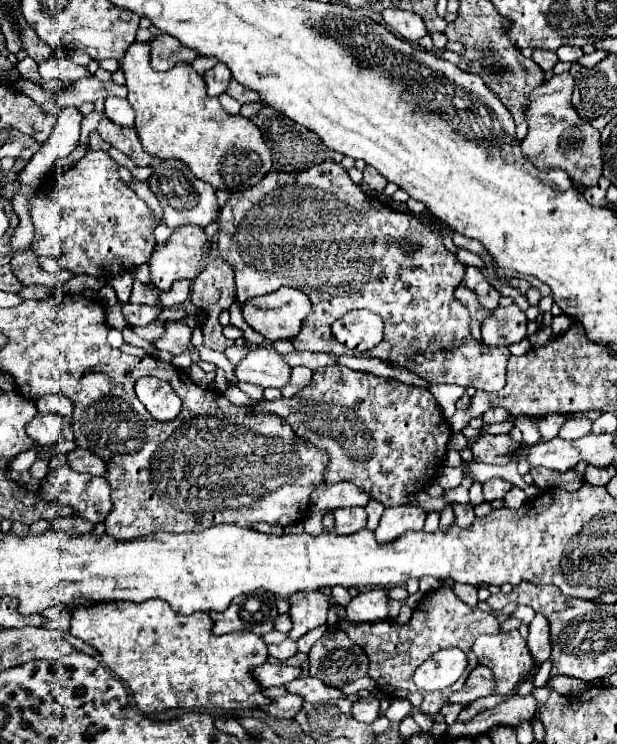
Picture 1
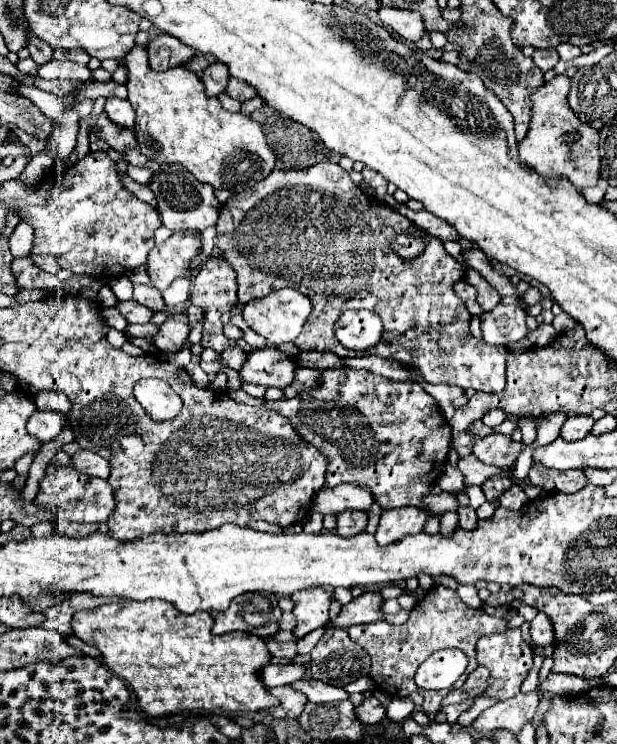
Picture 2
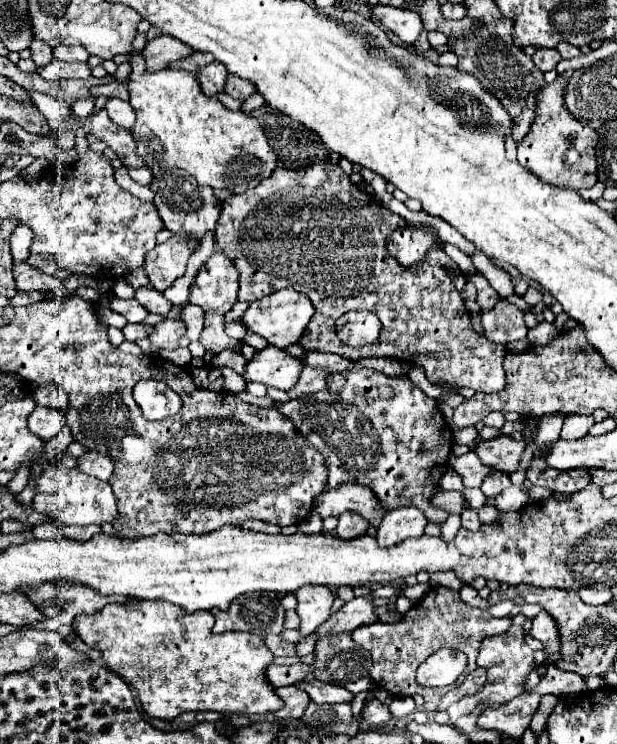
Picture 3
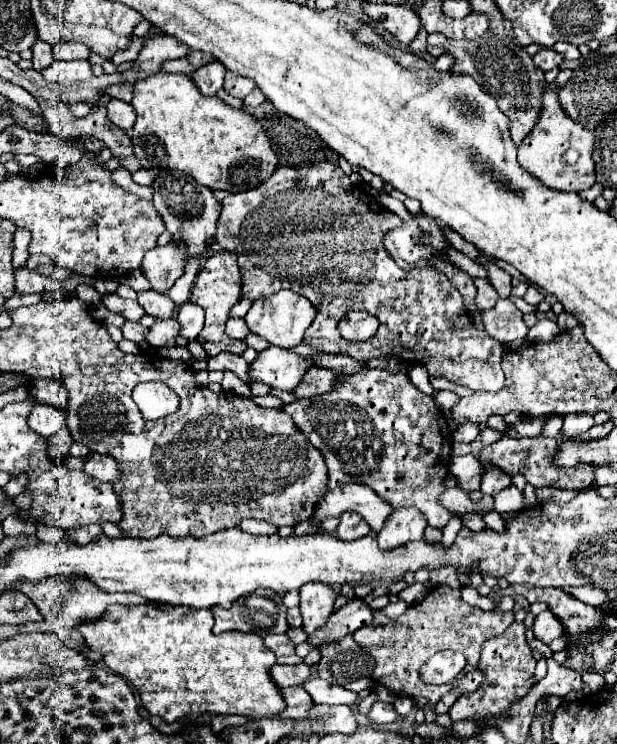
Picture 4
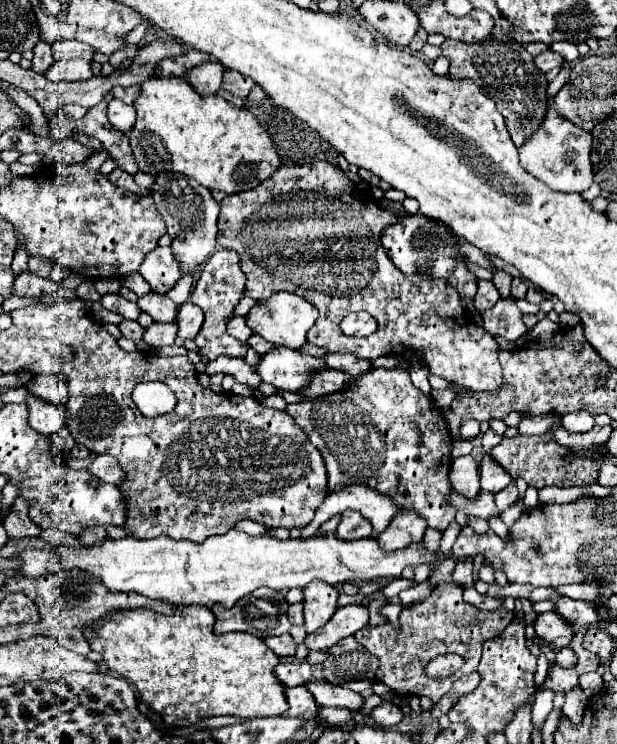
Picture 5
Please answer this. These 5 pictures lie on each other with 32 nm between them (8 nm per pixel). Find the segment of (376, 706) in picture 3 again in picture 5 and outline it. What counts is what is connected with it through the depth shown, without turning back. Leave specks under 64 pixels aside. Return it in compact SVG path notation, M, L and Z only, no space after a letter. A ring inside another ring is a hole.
M384 702L384 704L376 706L376 708L372 708L370 718L372 718L378 726L396 726L398 722L402 722L404 714L398 710L396 704Z

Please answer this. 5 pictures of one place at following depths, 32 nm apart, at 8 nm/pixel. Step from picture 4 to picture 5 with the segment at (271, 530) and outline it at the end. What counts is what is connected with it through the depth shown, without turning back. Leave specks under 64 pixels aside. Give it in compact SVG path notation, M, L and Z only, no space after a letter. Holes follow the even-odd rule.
M242 520L242 522L238 522L234 528L246 532L246 534L250 534L250 536L260 536L260 534L266 534L266 532L272 530L272 528L268 528L266 524L254 522L254 520Z

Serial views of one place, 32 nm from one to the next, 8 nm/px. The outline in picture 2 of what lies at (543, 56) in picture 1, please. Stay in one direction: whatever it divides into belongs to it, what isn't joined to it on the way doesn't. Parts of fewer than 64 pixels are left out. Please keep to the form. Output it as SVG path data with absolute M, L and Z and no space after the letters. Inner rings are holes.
M534 50L532 60L534 60L544 72L548 72L548 70L552 70L552 68L556 66L556 62L558 62L560 58L558 58L558 52L556 52L556 50Z

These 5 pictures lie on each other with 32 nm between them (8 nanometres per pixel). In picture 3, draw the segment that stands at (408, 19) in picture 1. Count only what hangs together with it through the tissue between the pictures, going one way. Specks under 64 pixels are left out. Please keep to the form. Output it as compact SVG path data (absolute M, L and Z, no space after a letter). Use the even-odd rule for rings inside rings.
M376 6L372 8L372 14L380 20L384 28L392 30L404 44L414 44L424 30L420 14L412 10L402 10L394 6Z

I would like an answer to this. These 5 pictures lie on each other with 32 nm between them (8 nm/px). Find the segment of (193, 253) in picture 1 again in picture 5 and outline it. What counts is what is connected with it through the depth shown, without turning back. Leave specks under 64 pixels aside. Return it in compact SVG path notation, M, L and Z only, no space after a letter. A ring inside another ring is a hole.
M158 246L146 254L138 272L150 284L152 292L166 294L170 288L174 288L176 280L182 276L182 266L176 260L170 246L164 248Z

